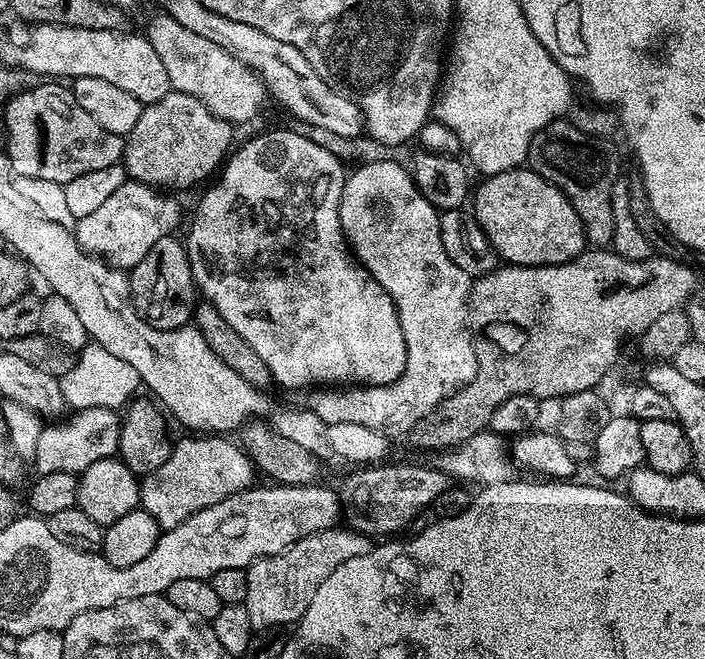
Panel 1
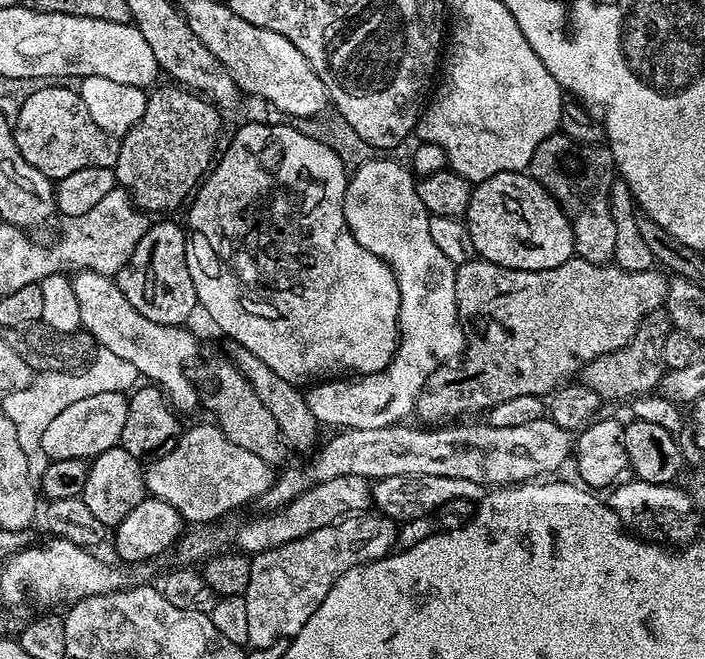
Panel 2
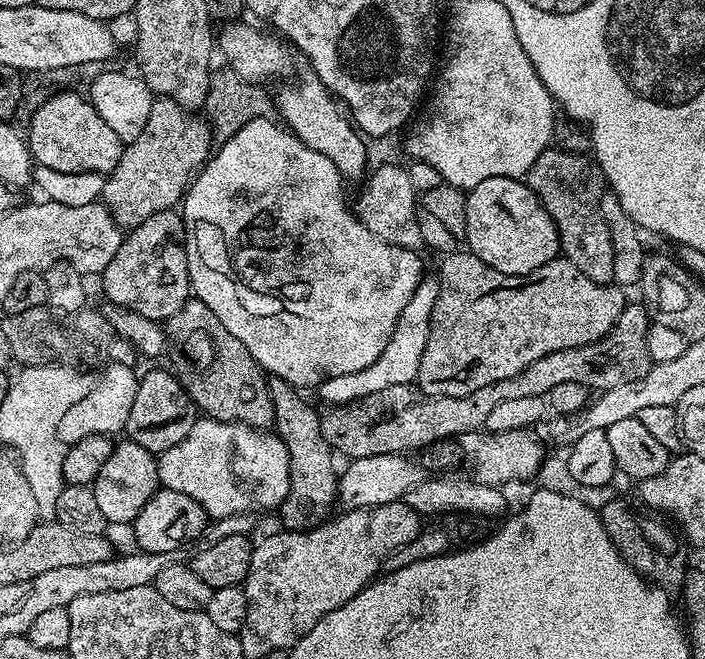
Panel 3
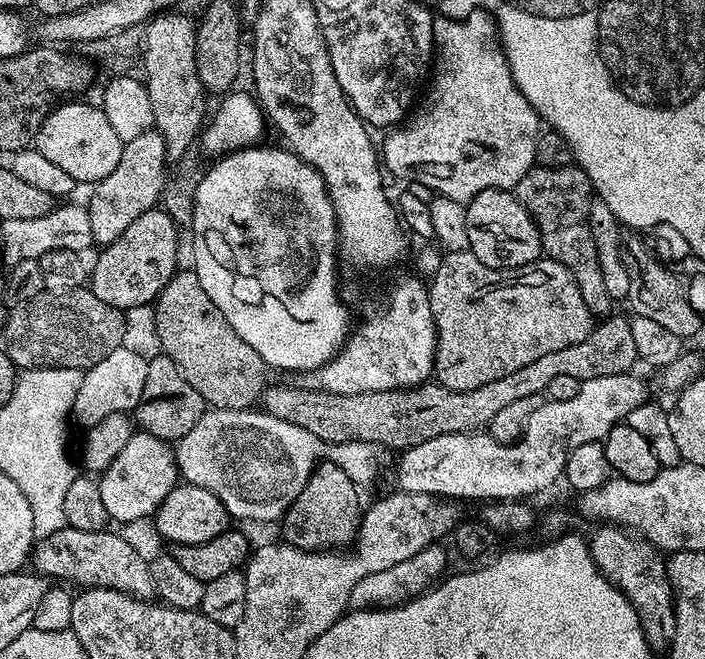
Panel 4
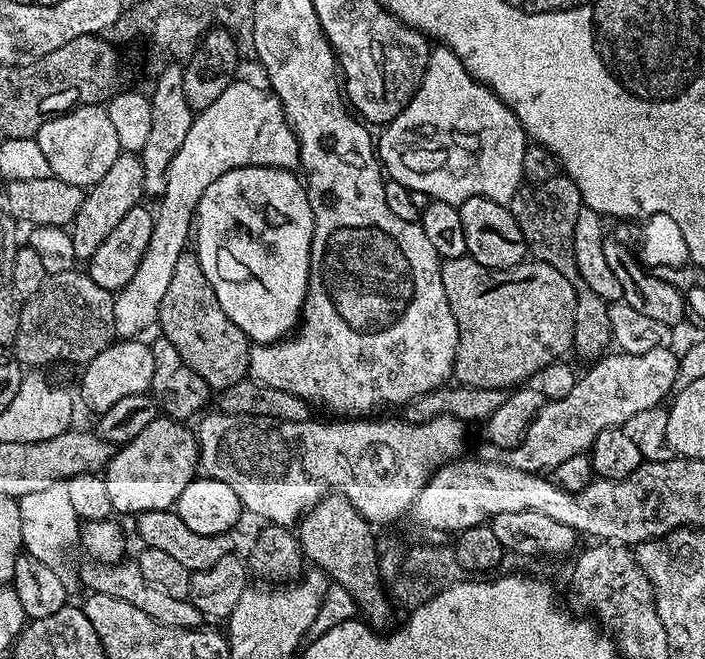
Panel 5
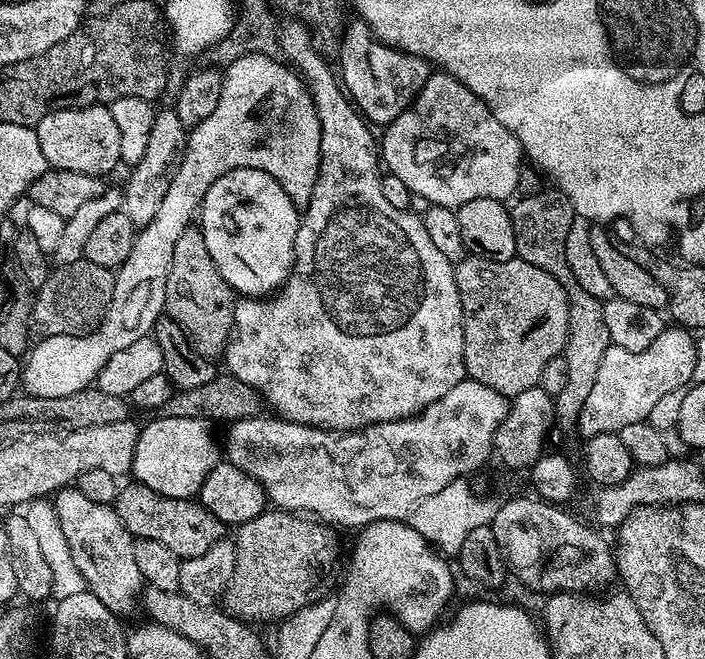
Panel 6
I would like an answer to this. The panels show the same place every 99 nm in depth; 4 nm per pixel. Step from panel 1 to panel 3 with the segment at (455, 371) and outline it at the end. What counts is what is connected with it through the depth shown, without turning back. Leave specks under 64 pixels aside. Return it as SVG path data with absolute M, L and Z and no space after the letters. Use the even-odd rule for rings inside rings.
M384 164L381 168L373 167L370 175L363 181L364 189L360 192L360 201L354 204L354 212L360 223L378 238L390 242L394 246L411 248L421 247L420 227L416 221L418 211L418 194L414 186L410 186L410 174L407 167L399 168L396 164ZM435 279L421 280L418 290L414 290L410 300L406 302L406 306L394 326L394 334L390 338L386 350L382 350L378 362L366 366L366 370L356 372L353 376L339 376L320 383L318 393L320 392L321 398L325 400L325 405L355 404L363 400L364 397L378 394L390 386L410 384L415 381L422 362L422 354L426 350L426 344L430 338L432 311L434 310L434 302L438 298L439 289L439 283Z

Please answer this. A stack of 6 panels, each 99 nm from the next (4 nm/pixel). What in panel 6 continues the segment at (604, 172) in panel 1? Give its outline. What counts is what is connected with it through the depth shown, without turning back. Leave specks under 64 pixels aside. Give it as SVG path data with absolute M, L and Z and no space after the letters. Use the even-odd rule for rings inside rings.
M559 190L551 191L521 195L520 201L516 205L513 203L510 211L516 256L530 262L530 266L538 266L538 270L546 270L546 274L554 274L568 295L568 341L562 353L567 363L567 381L562 394L554 397L554 416L564 424L575 425L582 406L586 406L586 397L594 387L594 378L598 378L598 366L602 366L602 358L606 358L606 350L613 347L613 343L610 330L606 330L603 303L594 298L594 294L586 294L586 290L574 282L574 274L570 274L570 265L566 262L566 233L570 231L574 215L572 203Z

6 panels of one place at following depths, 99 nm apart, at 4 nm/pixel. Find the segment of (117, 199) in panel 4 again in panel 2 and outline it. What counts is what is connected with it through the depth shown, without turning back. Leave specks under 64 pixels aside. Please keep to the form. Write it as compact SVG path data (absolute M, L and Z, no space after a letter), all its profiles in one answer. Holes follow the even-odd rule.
M183 86L171 87L157 87L148 92L146 114L142 114L142 118L120 140L120 153L114 169L117 185L131 196L137 208L148 214L168 214L171 208L178 207L184 199L185 203L208 175L218 156L216 143L220 140L221 109Z

